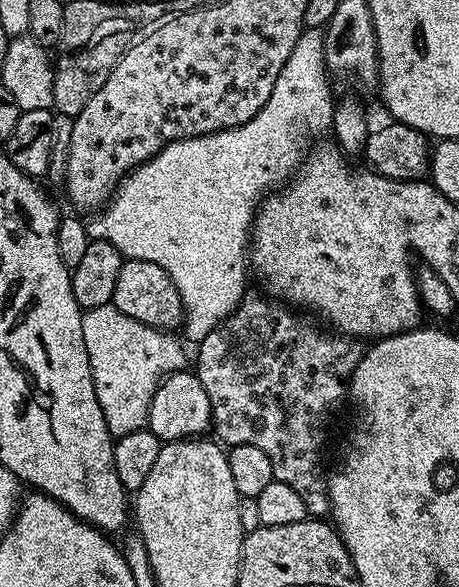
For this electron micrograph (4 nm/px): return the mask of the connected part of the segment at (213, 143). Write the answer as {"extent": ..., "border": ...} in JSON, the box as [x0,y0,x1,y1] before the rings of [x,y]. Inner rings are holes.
{"extent":[87,29,334,342],"border":[[[305,29],[304,33],[300,35],[298,44],[294,44],[294,52],[290,52],[290,60],[286,60],[282,72],[278,72],[278,80],[274,83],[274,92],[270,92],[270,100],[258,112],[258,116],[254,116],[254,120],[229,130],[214,132],[206,136],[183,138],[177,142],[170,143],[169,146],[163,146],[149,162],[143,162],[137,170],[133,170],[124,179],[122,188],[116,191],[112,201],[93,217],[97,217],[93,222],[89,221],[87,223],[88,235],[91,239],[114,244],[125,259],[149,260],[150,263],[158,264],[167,272],[171,280],[174,281],[175,287],[178,288],[179,296],[182,298],[184,329],[186,328],[186,334],[193,342],[199,342],[204,339],[222,320],[228,318],[240,306],[241,300],[247,293],[246,272],[248,273],[250,266],[248,253],[250,250],[252,219],[256,217],[256,211],[260,209],[260,203],[264,201],[269,192],[283,187],[288,179],[299,170],[301,162],[310,153],[310,147],[317,140],[320,140],[315,140],[315,138],[320,138],[323,134],[327,135],[331,131],[334,97],[332,98],[332,90],[328,87],[328,81],[330,81],[330,75],[327,66],[324,65],[324,30]]]}

